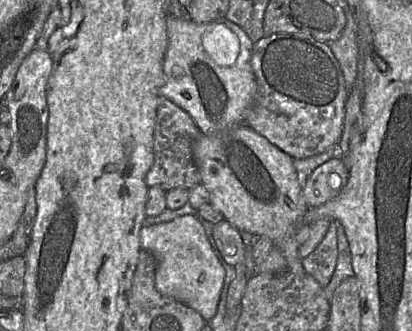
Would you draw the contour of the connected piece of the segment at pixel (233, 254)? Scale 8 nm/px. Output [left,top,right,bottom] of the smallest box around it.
[213,220,245,267]

